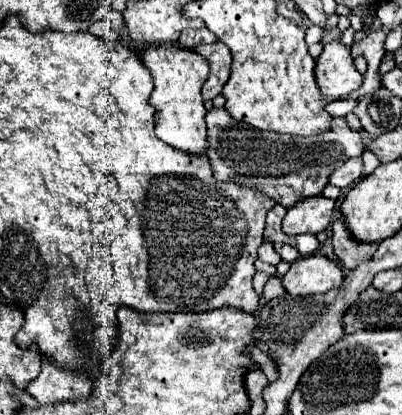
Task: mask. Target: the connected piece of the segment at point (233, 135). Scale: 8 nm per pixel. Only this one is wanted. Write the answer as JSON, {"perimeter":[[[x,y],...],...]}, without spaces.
{"perimeter":[[[212,108],[206,114],[208,124],[208,158],[214,178],[220,182],[236,182],[256,188],[274,198],[284,208],[294,206],[298,200],[322,194],[328,176],[346,160],[360,156],[364,144],[360,132],[352,130],[346,118],[332,118],[328,132],[318,136],[286,136],[278,132],[262,132],[246,122],[236,122],[224,108]]]}

